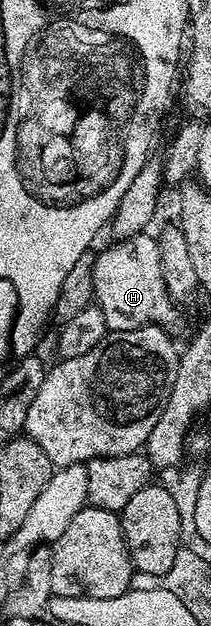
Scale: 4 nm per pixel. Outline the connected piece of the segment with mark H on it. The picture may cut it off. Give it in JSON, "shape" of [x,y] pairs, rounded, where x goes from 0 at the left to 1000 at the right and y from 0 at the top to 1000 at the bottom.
{"shape":[[[678,371],[621,380],[545,385],[536,390],[545,393],[512,395],[445,415],[445,482],[483,494],[507,529],[621,527],[725,519],[773,524],[820,522],[834,484],[806,474],[806,466],[777,450],[744,379],[725,372],[711,375],[711,371]]]}

